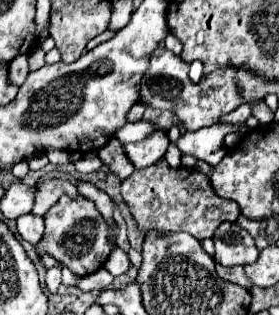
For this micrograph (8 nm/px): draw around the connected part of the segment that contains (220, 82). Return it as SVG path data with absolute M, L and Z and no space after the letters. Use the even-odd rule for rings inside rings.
M159 47L157 51L153 51L151 67L147 69L145 79L141 81L141 103L153 105L155 109L173 111L187 127L187 131L197 131L201 127L215 125L223 115L231 113L243 103L235 77L235 67L219 67L217 71L205 75L205 87L197 87L187 75L187 63L171 51L165 51L165 47Z

